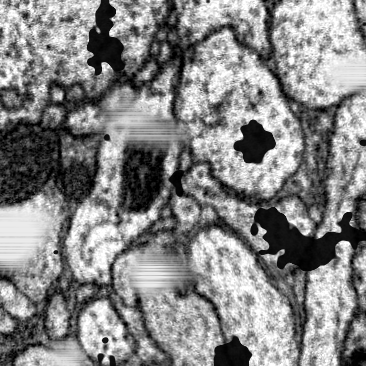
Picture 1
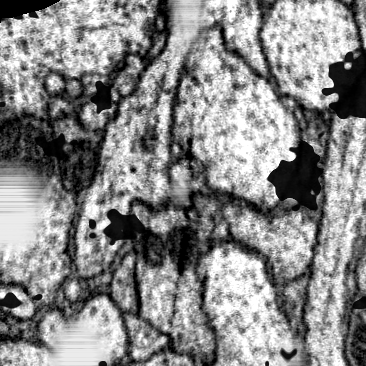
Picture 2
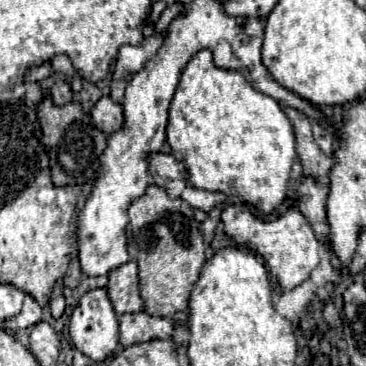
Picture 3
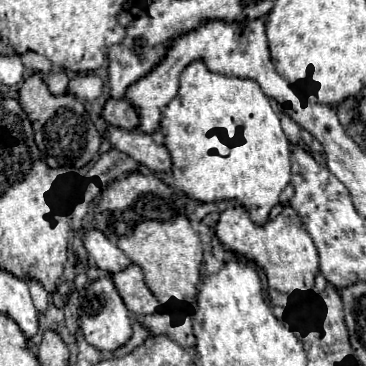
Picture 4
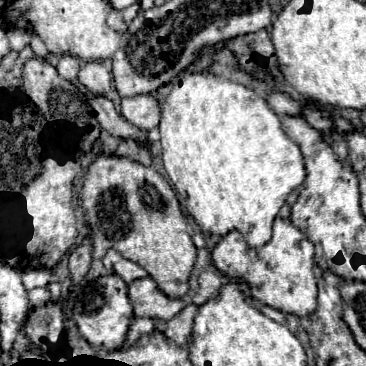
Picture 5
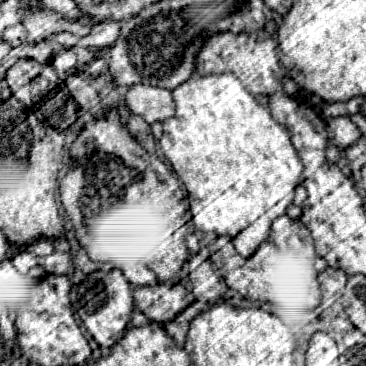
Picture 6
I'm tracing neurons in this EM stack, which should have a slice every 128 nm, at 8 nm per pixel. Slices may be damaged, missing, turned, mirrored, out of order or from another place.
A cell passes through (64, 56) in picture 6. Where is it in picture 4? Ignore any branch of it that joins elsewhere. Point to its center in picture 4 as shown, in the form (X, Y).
(58, 83)

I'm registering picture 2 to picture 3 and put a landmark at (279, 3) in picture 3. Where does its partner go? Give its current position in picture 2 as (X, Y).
(281, 3)

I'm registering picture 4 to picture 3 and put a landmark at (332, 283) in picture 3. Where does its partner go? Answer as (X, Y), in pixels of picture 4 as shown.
(333, 285)

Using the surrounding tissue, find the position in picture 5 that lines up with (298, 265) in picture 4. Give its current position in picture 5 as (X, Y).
(295, 268)

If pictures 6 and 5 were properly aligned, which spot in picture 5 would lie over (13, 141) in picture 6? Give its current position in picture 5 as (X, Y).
(23, 136)

